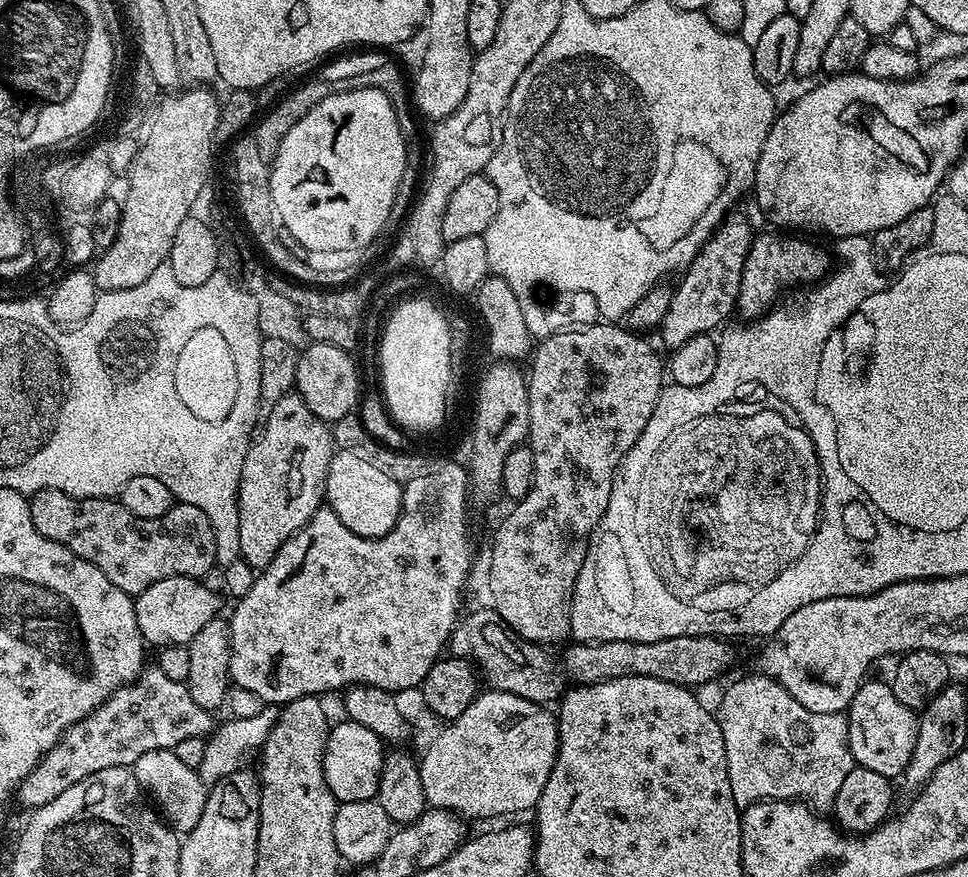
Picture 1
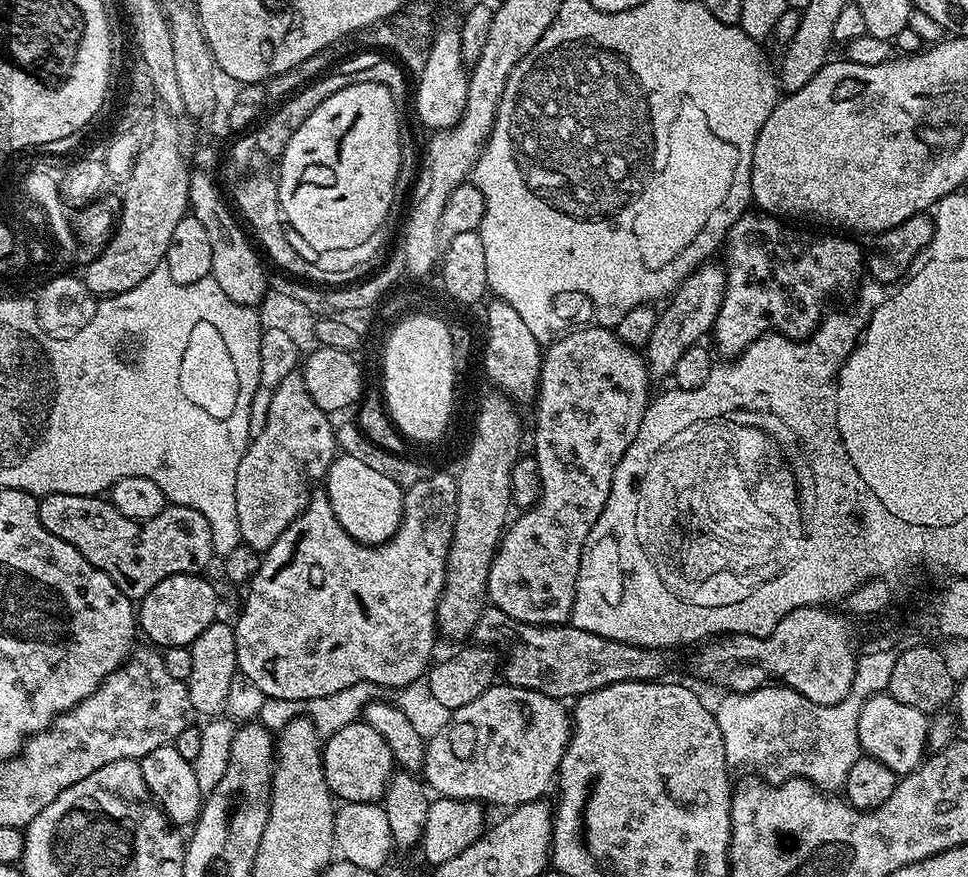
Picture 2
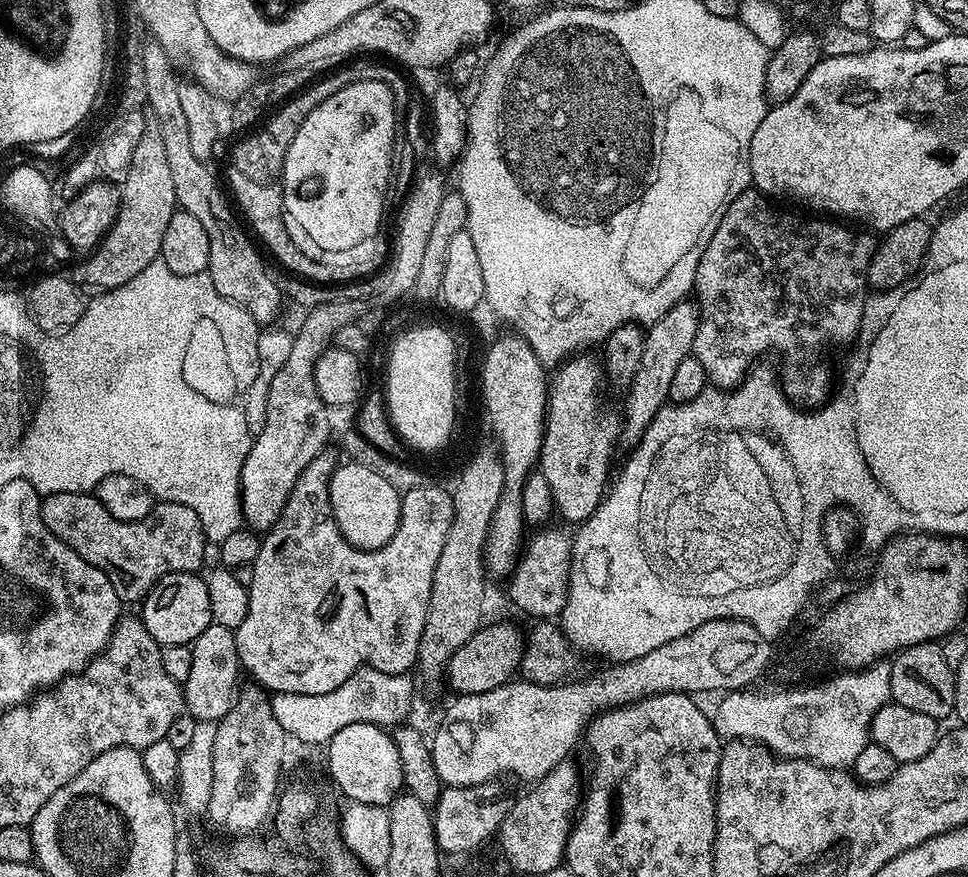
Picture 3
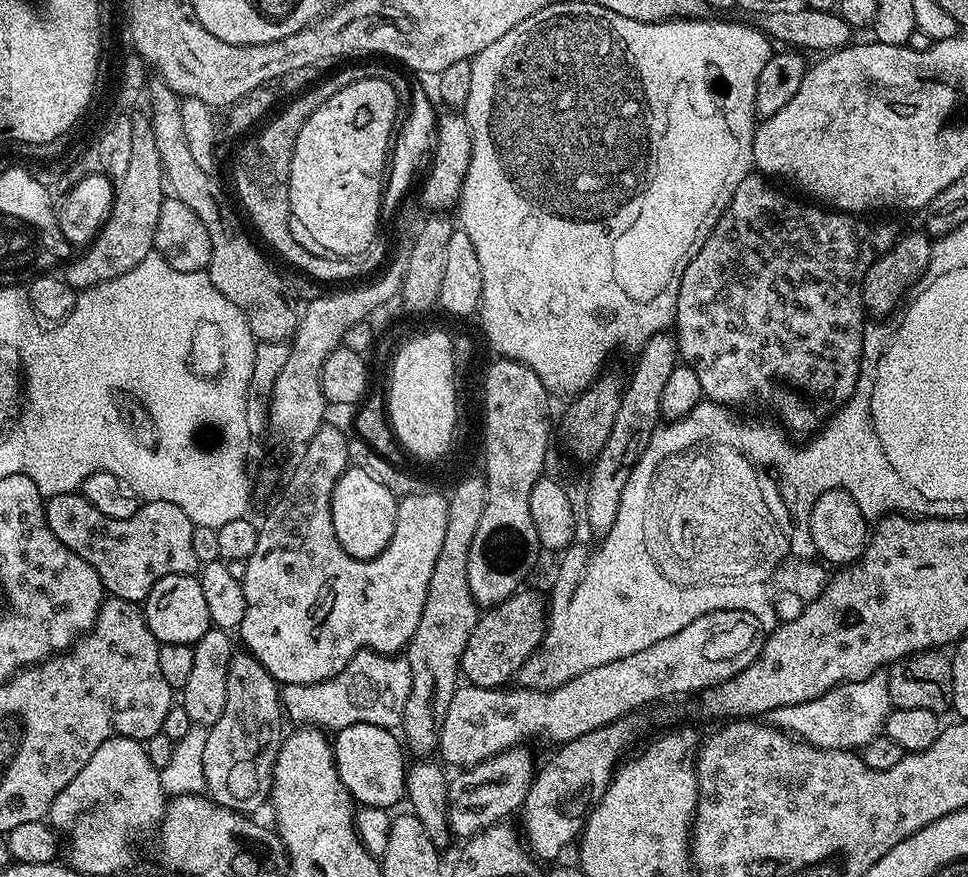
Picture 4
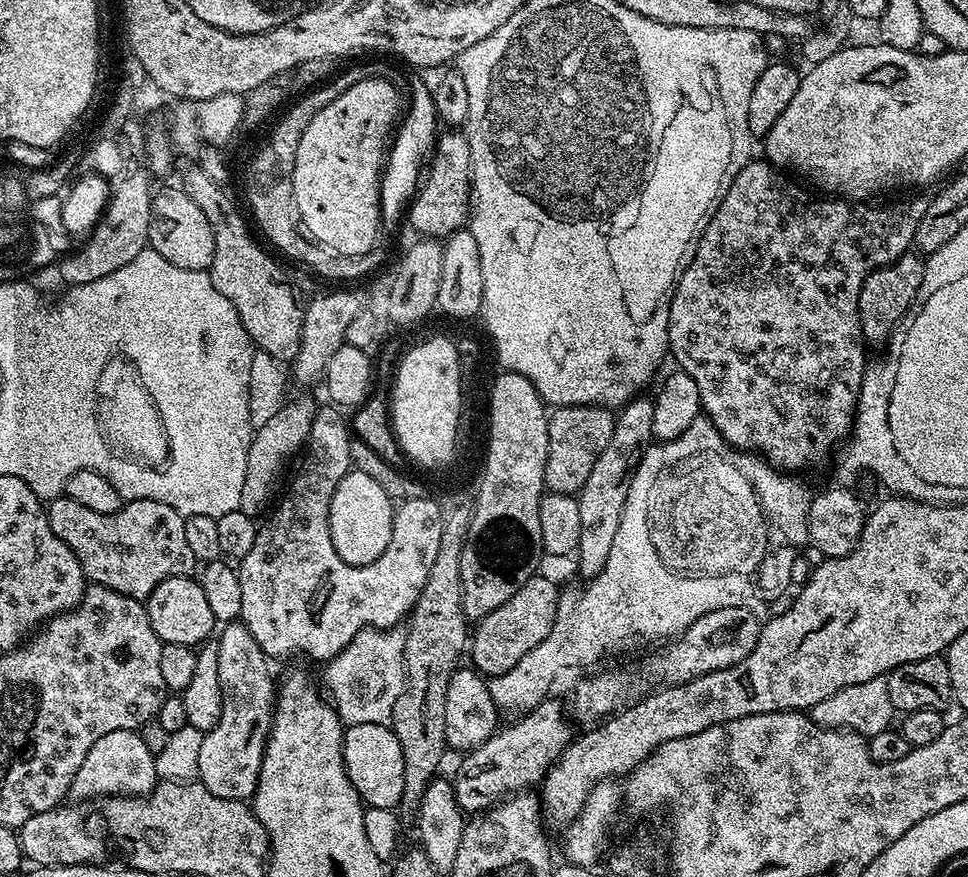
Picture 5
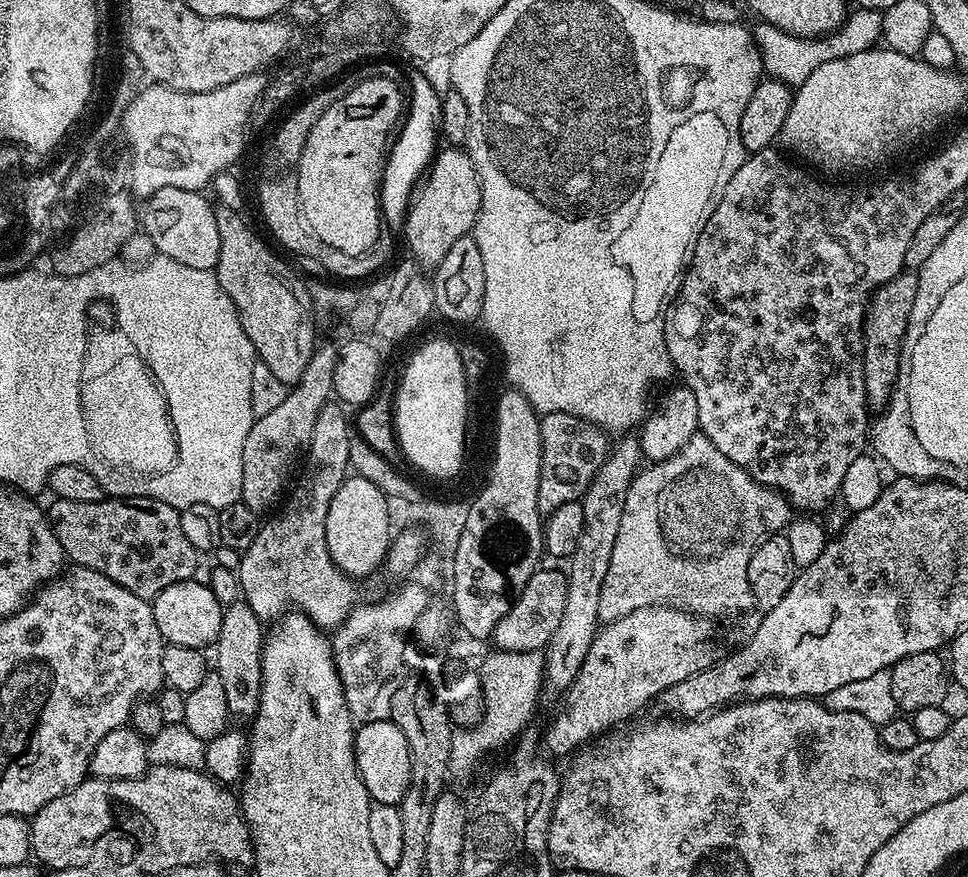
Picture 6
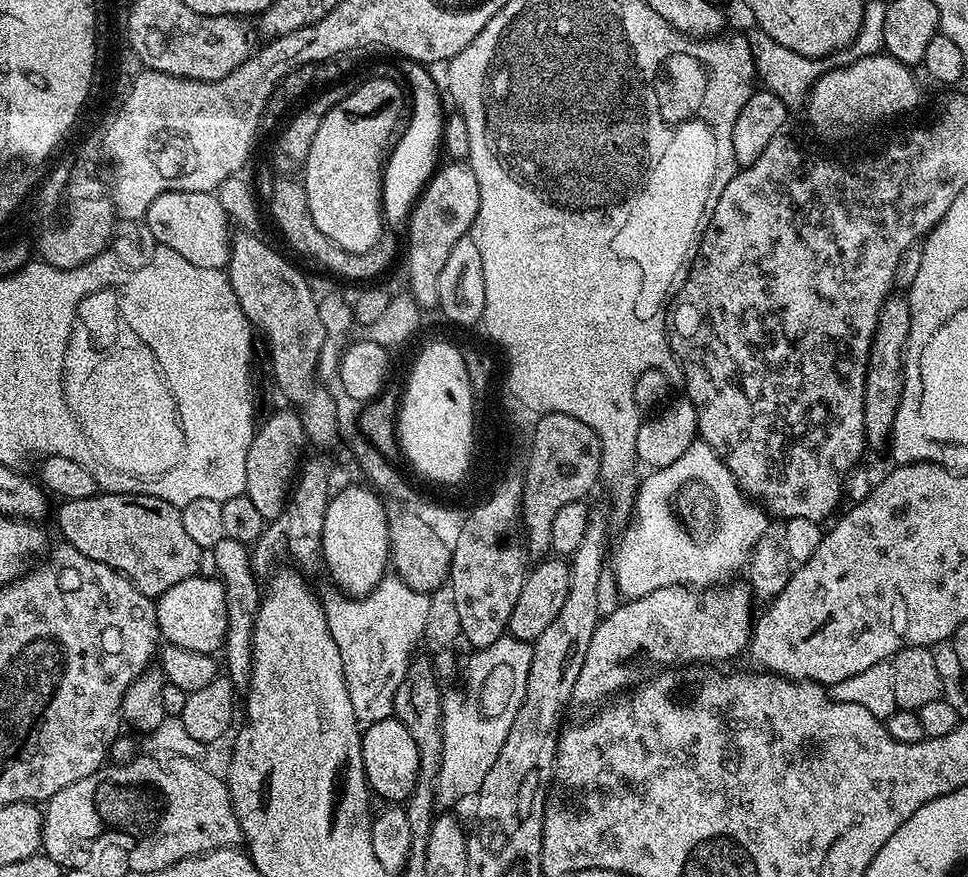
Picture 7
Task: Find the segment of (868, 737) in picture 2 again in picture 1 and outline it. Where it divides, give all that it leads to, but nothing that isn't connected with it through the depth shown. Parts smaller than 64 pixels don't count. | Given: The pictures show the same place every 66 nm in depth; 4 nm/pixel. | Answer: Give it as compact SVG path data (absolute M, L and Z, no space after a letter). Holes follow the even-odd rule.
M865 679L864 683L860 685L858 694L854 694L846 713L850 754L859 767L875 770L876 773L889 778L900 778L903 777L906 766L910 762L910 754L914 754L914 742L918 738L918 730L916 729L918 716L913 709L902 706L902 702L898 702L898 698L894 698L891 683L884 681L883 684L880 680L872 679Z

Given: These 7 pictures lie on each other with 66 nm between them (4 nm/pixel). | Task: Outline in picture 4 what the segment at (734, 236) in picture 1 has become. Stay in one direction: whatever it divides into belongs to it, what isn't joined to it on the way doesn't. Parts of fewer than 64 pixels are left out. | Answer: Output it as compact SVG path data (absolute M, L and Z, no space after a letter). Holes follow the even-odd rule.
M665 330L654 334L650 342L639 349L636 365L632 368L632 377L627 377L622 402L618 406L618 414L614 417L614 427L610 430L610 438L606 438L606 446L591 461L592 473L588 476L588 497L582 504L582 516L597 534L603 534L614 526L614 518L618 514L618 502L622 502L622 490L630 478L630 470L642 458L642 450L650 442L654 430L662 423L660 407L662 406L662 388L674 373L678 365L678 351L675 335Z

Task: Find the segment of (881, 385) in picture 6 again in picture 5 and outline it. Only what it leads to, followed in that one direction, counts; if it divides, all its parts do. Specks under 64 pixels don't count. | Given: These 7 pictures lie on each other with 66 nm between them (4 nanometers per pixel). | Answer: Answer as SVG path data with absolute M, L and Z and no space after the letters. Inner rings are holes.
M905 254L894 262L874 270L868 275L866 282L862 282L862 294L858 294L860 329L869 345L880 343L883 345L892 333L897 331L898 325L905 319L909 309L917 303L920 287L924 281L924 266L925 261L919 255Z

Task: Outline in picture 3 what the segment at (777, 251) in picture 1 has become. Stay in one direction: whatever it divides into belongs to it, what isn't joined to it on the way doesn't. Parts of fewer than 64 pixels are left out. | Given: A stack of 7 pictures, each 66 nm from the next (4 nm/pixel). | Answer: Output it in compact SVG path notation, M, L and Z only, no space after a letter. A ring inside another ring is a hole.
M749 190L738 194L734 202L730 202L724 208L722 222L718 222L718 230L714 230L714 238L706 246L702 258L698 262L696 271L696 283L694 285L694 296L698 301L700 310L700 325L698 334L694 338L692 355L702 364L707 376L707 383L717 388L731 390L744 381L745 376L752 371L759 356L764 356L767 352L777 352L782 359L788 363L789 372L782 376L782 387L789 400L799 402L805 409L815 410L825 403L830 396L828 388L828 368L824 364L819 364L816 358L823 354L827 348L832 348L835 344L851 345L860 334L860 319L864 315L864 301L868 287L868 267L876 253L877 237L868 230L857 230L844 222L837 222L832 218L812 218L816 220L803 220L800 216L795 216L792 212L783 212L780 208L775 208L773 201L762 192Z

